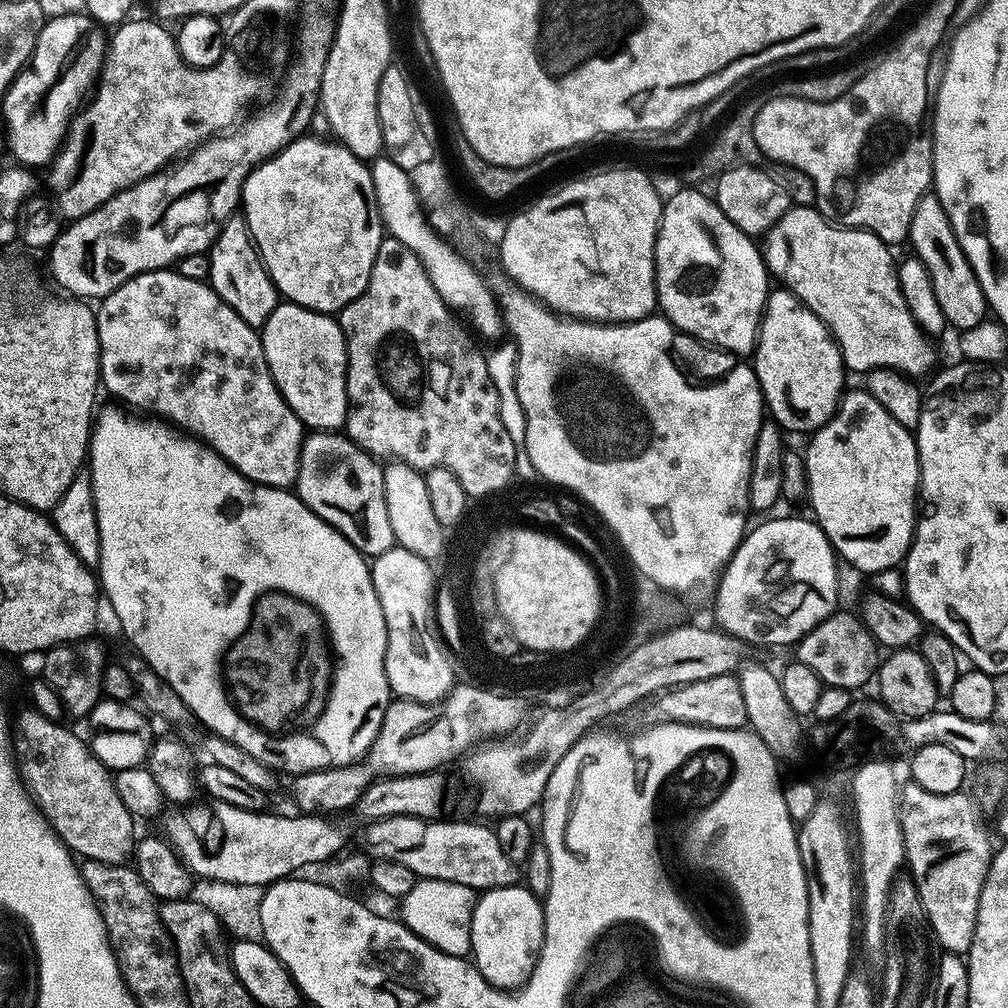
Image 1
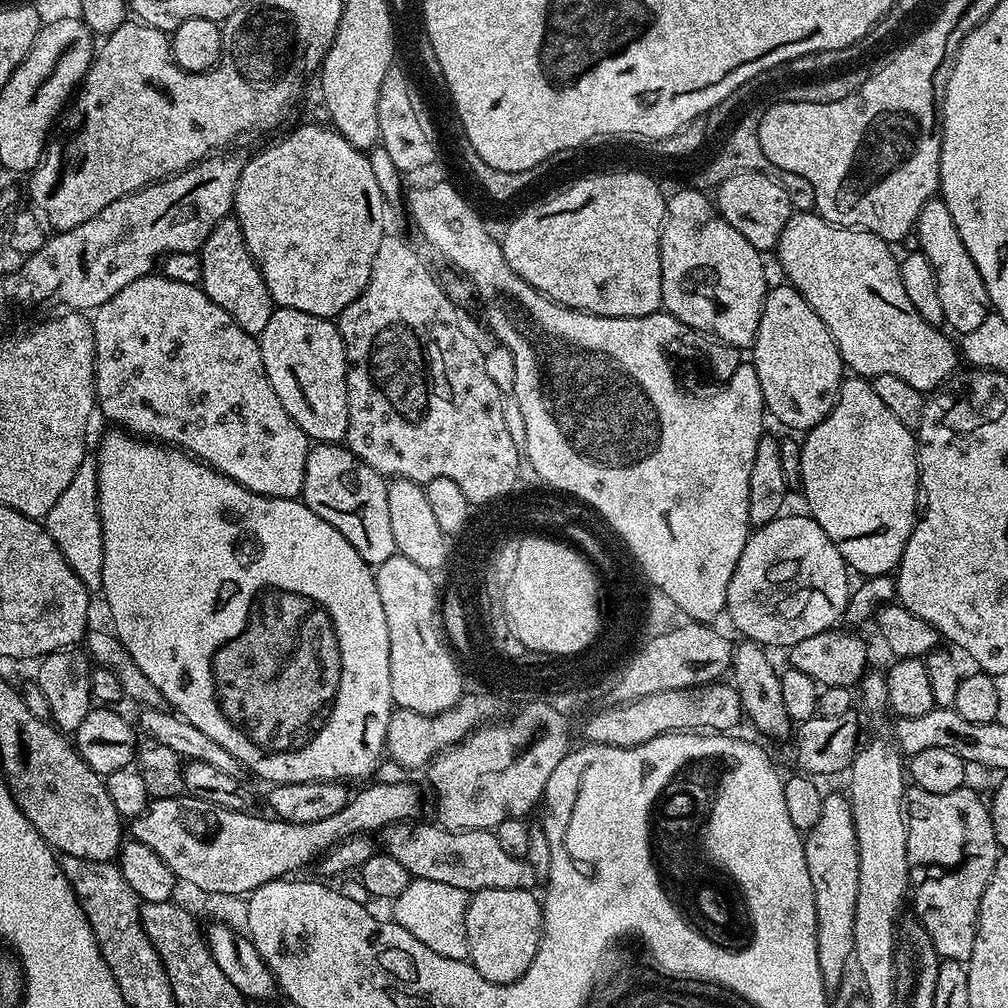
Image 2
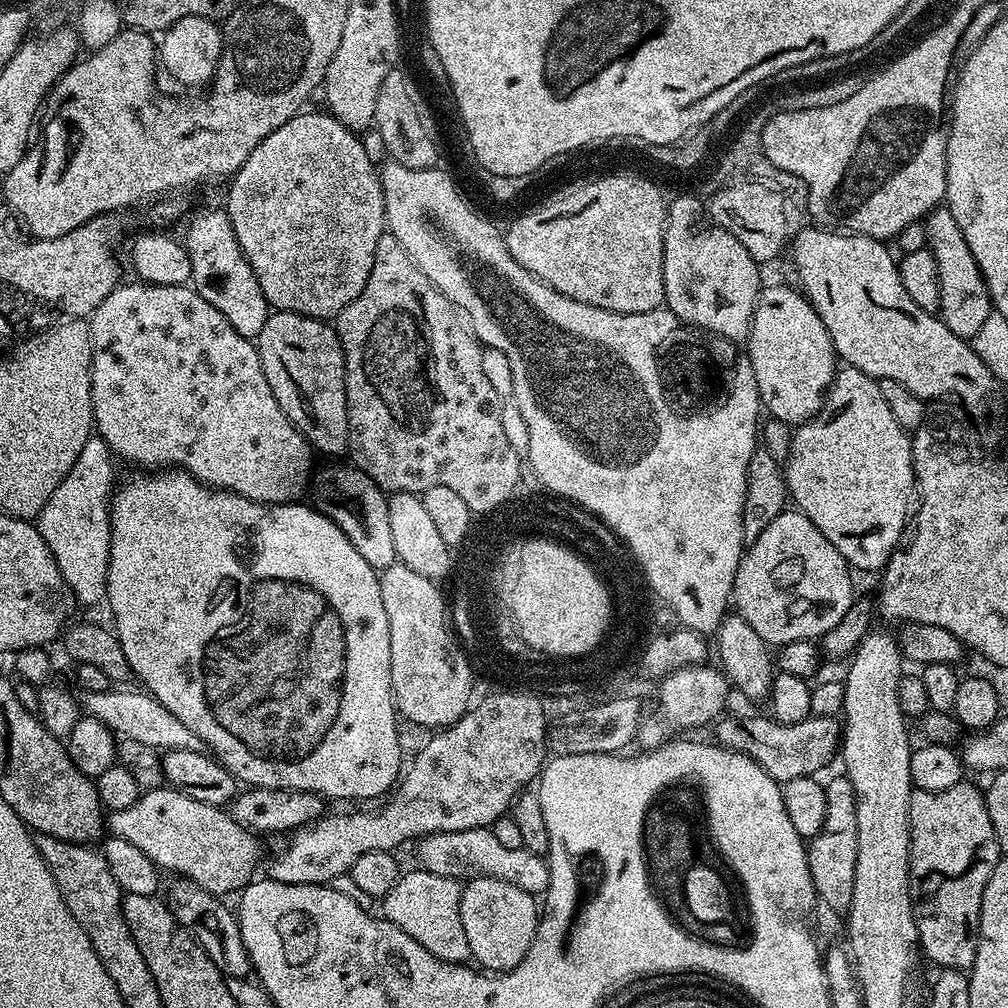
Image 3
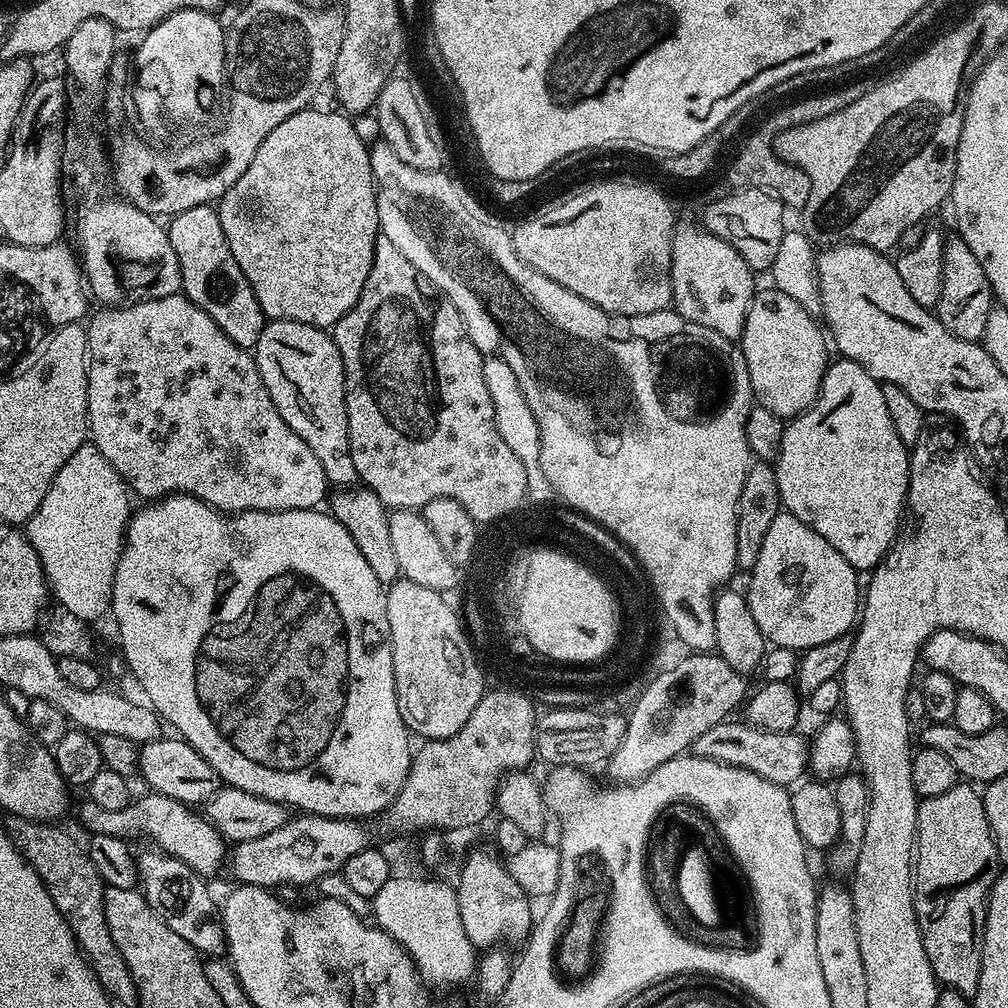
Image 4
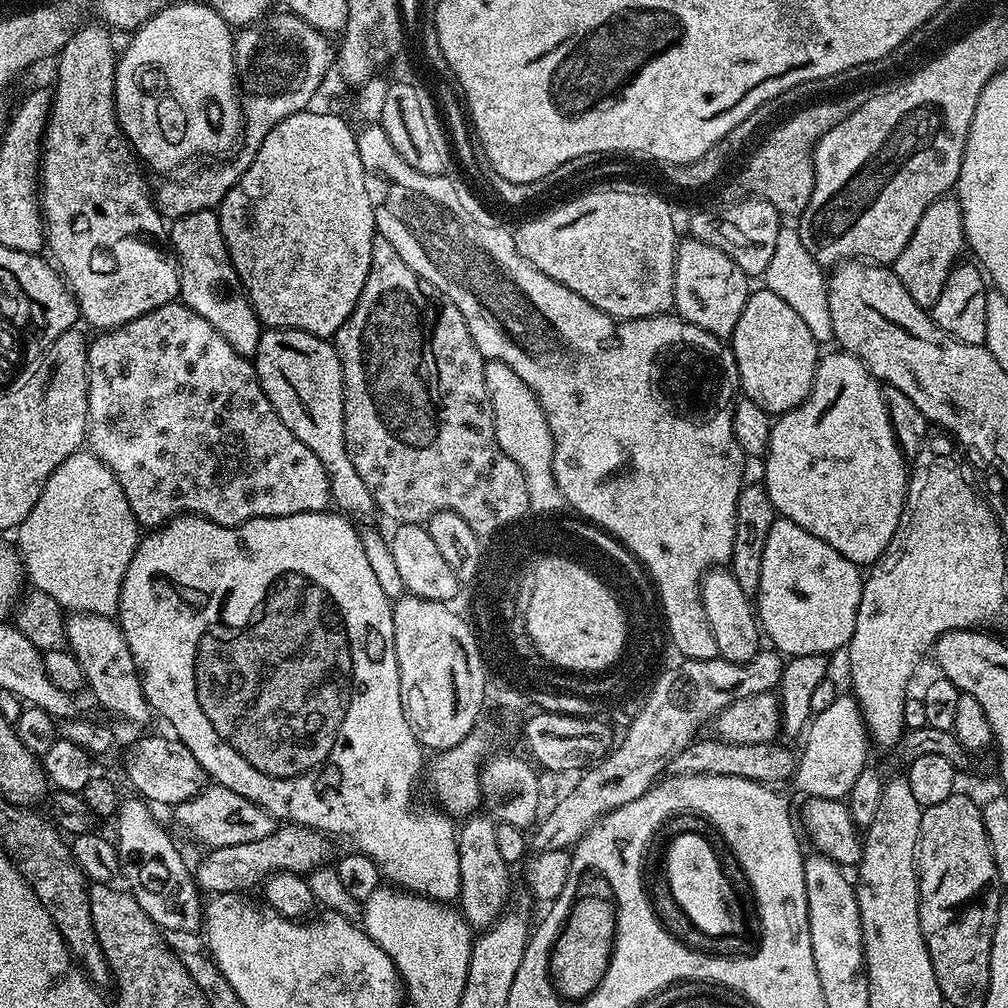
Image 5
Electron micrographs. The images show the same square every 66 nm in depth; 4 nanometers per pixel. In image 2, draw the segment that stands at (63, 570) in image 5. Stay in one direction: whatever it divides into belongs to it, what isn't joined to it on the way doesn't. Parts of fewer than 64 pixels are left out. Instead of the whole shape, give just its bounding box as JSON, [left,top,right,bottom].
[46,458,104,590]

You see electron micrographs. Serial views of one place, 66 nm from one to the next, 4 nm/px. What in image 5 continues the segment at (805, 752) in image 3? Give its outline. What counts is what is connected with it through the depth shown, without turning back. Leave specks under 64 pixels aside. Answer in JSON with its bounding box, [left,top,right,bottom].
[666,738,797,786]

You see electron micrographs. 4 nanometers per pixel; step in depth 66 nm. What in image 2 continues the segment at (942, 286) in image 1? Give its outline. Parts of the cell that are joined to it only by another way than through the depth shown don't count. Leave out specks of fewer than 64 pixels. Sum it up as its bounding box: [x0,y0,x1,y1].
[914,198,990,334]

